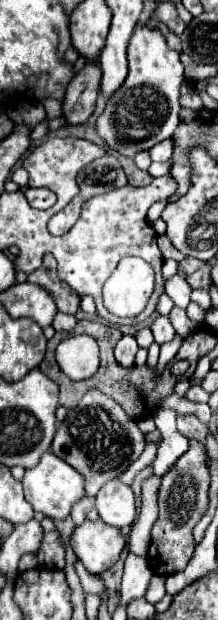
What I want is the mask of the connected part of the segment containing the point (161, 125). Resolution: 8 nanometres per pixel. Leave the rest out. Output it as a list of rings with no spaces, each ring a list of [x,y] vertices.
[[[136,27],[128,43],[126,83],[106,99],[106,109],[96,119],[96,133],[104,139],[108,149],[126,157],[134,157],[136,153],[148,151],[156,143],[170,139],[180,121],[178,97],[182,83],[184,67],[180,63],[180,53],[168,47],[160,31]]]

